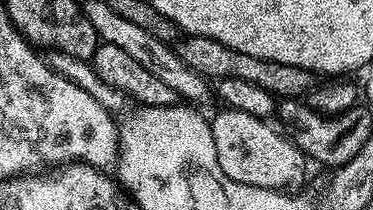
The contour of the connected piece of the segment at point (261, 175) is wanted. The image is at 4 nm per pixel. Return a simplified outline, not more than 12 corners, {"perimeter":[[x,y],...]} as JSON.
{"perimeter":[[223,107],[210,120],[232,182],[301,189],[308,158],[270,120]]}

